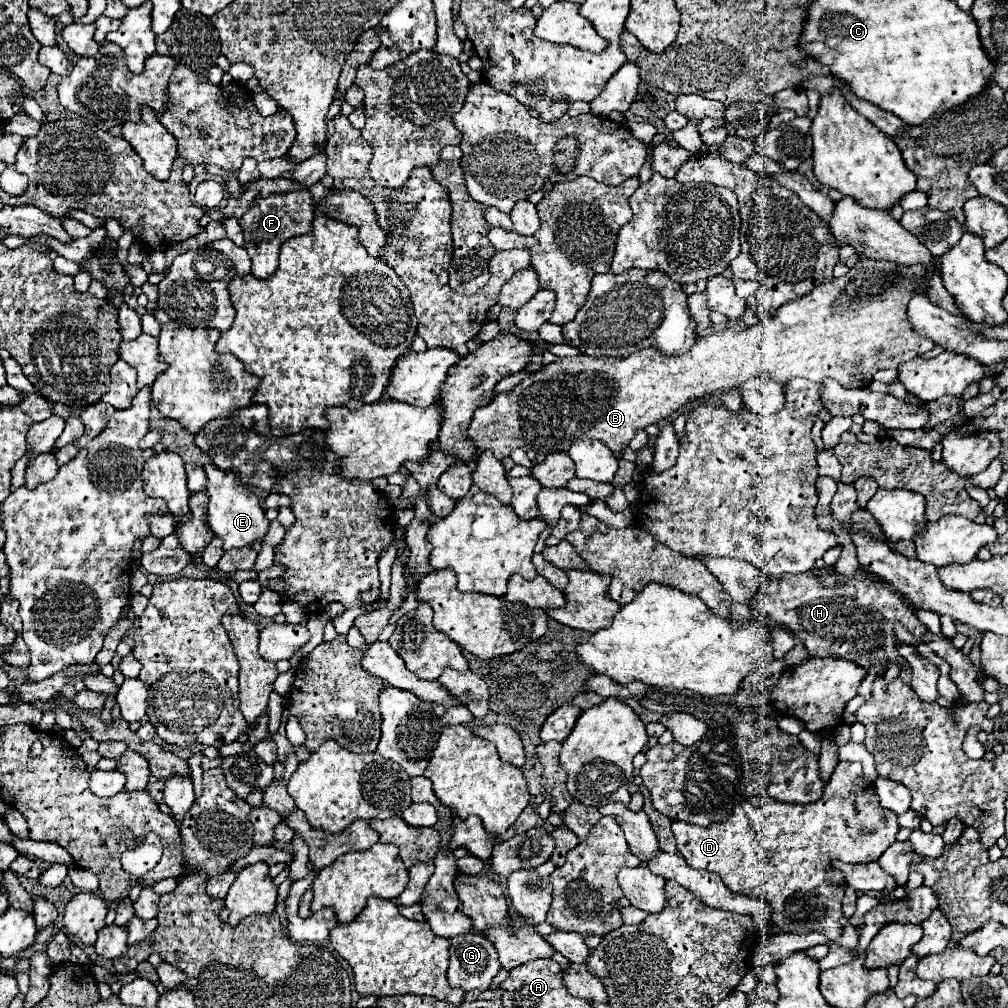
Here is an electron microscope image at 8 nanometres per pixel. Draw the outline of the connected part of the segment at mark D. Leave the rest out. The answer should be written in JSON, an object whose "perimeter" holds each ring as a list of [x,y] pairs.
{"perimeter":[[[838,763],[836,771],[832,773],[828,785],[824,787],[824,795],[814,801],[814,803],[806,803],[806,805],[798,805],[798,803],[780,803],[776,799],[772,799],[770,795],[756,795],[756,797],[750,797],[746,801],[742,801],[740,805],[734,807],[734,811],[728,815],[726,821],[722,823],[710,823],[708,827],[698,827],[698,825],[690,825],[686,821],[672,821],[672,833],[676,837],[676,847],[678,847],[678,853],[686,859],[686,863],[692,867],[692,869],[706,869],[706,871],[712,871],[716,875],[720,875],[720,879],[724,881],[724,885],[734,891],[734,893],[740,893],[740,895],[748,895],[748,897],[760,897],[760,899],[766,899],[772,909],[774,909],[774,925],[780,929],[780,931],[786,931],[786,933],[812,933],[812,931],[818,931],[822,935],[826,935],[832,943],[840,945],[840,947],[846,947],[846,949],[854,949],[858,945],[858,931],[848,923],[848,919],[844,917],[842,913],[842,897],[844,897],[844,881],[830,881],[830,873],[832,873],[832,861],[834,859],[842,859],[844,863],[872,863],[872,861],[878,861],[880,855],[896,841],[896,833],[898,833],[900,825],[898,825],[898,817],[896,813],[892,811],[884,811],[880,807],[880,801],[878,801],[878,795],[874,791],[874,785],[868,783],[864,777],[862,777],[862,765],[860,763]]]}

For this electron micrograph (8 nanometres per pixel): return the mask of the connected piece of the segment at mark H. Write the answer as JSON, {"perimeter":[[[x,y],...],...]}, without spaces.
{"perimeter":[[[760,573],[762,585],[758,595],[750,599],[750,607],[766,613],[774,623],[784,623],[796,635],[796,639],[806,645],[812,657],[846,659],[868,669],[868,679],[860,685],[858,695],[846,707],[846,713],[854,713],[864,701],[868,701],[876,675],[880,675],[888,663],[898,663],[902,669],[908,667],[908,663],[904,663],[896,651],[896,635],[892,631],[894,623],[906,625],[914,637],[922,637],[926,633],[926,625],[902,603],[896,593],[870,581],[866,573],[856,577],[838,577],[838,587],[822,587],[818,577],[812,573],[788,573],[778,579]]]}

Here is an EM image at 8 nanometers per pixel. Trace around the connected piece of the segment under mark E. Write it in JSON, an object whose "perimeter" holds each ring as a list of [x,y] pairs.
{"perimeter":[[[206,465],[204,471],[208,477],[206,493],[210,499],[206,505],[206,521],[214,531],[214,535],[224,541],[222,549],[230,551],[236,547],[246,547],[254,541],[262,541],[264,535],[268,533],[270,521],[264,519],[264,509],[260,507],[258,497],[250,489],[240,485],[232,471],[220,471],[214,465]]]}

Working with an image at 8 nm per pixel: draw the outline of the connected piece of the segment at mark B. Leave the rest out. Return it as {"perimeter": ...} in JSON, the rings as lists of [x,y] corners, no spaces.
{"perimeter":[[[860,259],[844,277],[832,279],[824,285],[818,285],[812,293],[782,305],[774,319],[768,323],[756,323],[754,327],[744,327],[740,331],[716,331],[708,337],[696,341],[696,345],[676,357],[660,355],[656,349],[648,347],[632,353],[630,357],[564,357],[550,365],[544,365],[540,371],[532,373],[510,393],[498,393],[494,399],[476,409],[468,427],[468,439],[472,439],[478,451],[492,449],[502,461],[516,447],[536,449],[542,455],[568,451],[578,437],[602,441],[614,457],[622,455],[622,449],[630,445],[632,437],[644,427],[670,419],[672,413],[686,403],[696,399],[710,399],[716,391],[738,389],[744,381],[752,377],[768,377],[786,385],[792,377],[806,377],[814,383],[824,379],[836,379],[840,385],[850,389],[862,389],[872,383],[872,375],[880,369],[892,369],[900,363],[928,353],[936,347],[932,339],[926,339],[914,331],[908,321],[906,307],[912,295],[918,291],[926,293],[922,287],[924,275],[928,277],[924,265],[896,265],[876,259]]]}

